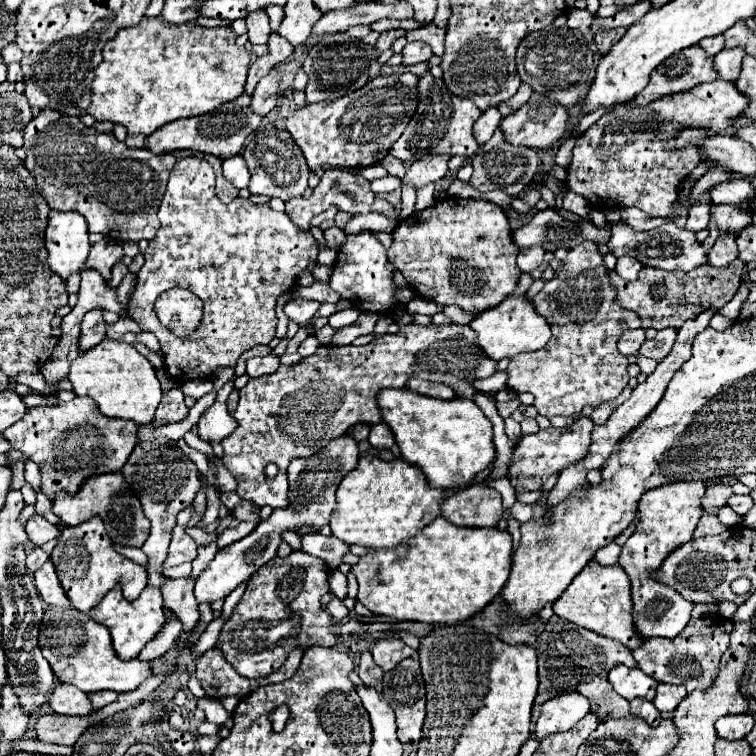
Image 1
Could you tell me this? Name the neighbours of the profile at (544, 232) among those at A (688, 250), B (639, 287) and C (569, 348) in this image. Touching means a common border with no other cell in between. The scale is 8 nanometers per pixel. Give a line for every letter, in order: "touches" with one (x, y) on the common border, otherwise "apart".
A: touches (610, 235)
B: apart
C: touches (584, 241)

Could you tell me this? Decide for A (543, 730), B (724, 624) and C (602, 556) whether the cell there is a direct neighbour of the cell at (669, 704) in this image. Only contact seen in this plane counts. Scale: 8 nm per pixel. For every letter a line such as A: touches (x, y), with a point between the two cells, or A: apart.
A: apart
B: touches (675, 684)
C: apart

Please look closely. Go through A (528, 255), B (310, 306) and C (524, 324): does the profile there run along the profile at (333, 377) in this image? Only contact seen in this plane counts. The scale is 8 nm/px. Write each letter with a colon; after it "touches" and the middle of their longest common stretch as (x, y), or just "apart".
A: apart
B: apart
C: touches (479, 344)

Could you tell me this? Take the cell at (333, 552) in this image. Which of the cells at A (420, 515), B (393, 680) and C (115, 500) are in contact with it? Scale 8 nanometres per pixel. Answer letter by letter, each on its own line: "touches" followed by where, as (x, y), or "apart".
A: touches (340, 539)
B: apart
C: apart

